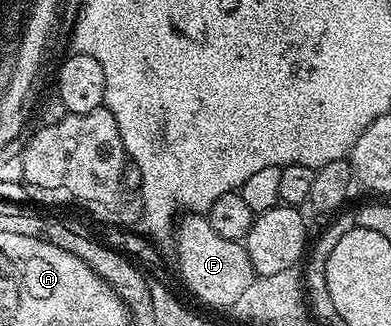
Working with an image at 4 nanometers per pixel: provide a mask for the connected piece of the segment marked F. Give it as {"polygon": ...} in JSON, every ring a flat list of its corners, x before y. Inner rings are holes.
{"polygon":[[190,213,181,218,174,235,175,258,187,287,202,301,220,309,227,309,230,301,238,299,257,278,255,267,247,253,246,246,237,239,220,237,210,225,209,218]]}

